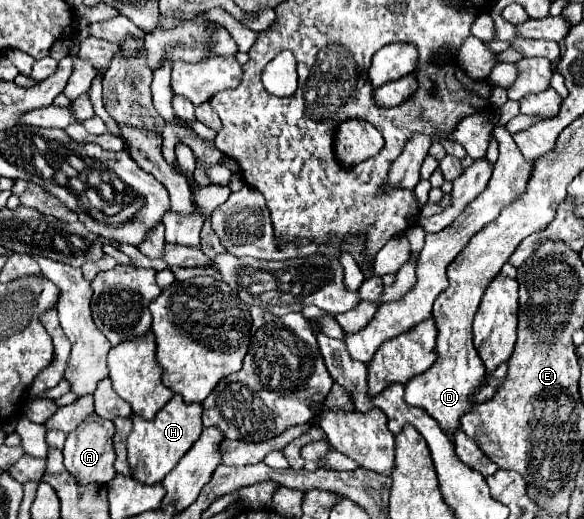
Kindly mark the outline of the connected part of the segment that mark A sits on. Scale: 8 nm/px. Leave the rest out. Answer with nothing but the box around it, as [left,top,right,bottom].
[62,417,116,485]

